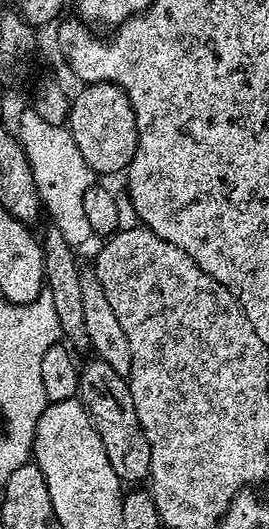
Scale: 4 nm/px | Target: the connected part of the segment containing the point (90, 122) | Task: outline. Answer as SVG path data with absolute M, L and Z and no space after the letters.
M110 82L88 83L81 89L83 91L78 96L75 94L70 101L70 114L68 116L70 136L76 141L76 147L80 149L84 159L88 161L91 171L98 175L116 172L119 174L130 166L138 144L135 110L132 109L131 99L124 93L122 87Z

